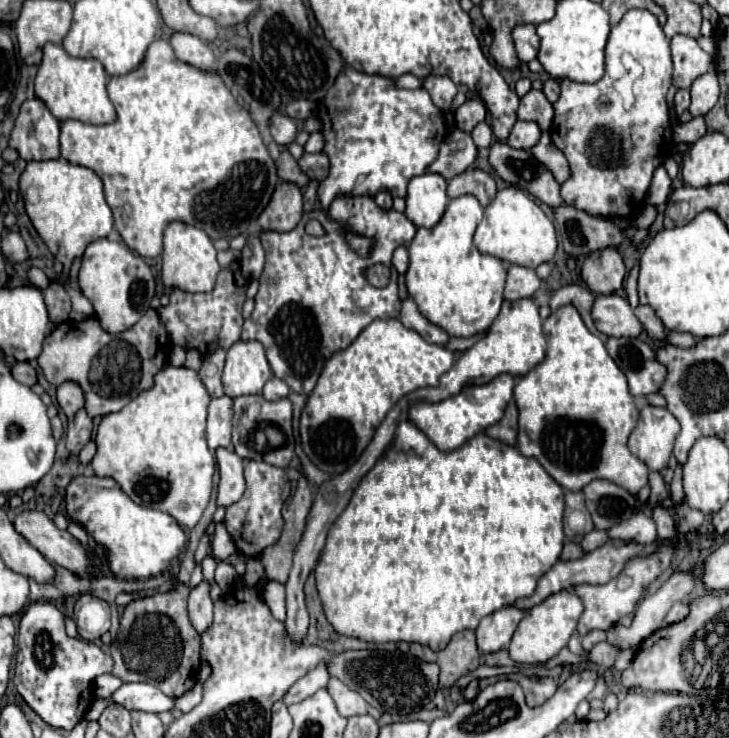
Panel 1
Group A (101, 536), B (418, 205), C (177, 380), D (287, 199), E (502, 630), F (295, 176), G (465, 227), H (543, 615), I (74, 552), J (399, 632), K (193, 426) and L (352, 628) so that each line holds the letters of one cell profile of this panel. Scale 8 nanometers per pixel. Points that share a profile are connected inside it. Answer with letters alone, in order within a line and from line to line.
A
B
C K
D
E
F
G
H
I
J L

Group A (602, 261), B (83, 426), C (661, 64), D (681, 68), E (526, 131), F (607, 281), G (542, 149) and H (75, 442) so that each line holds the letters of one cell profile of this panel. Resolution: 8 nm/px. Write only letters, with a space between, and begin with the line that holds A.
A F
B H
C
D
E
G

